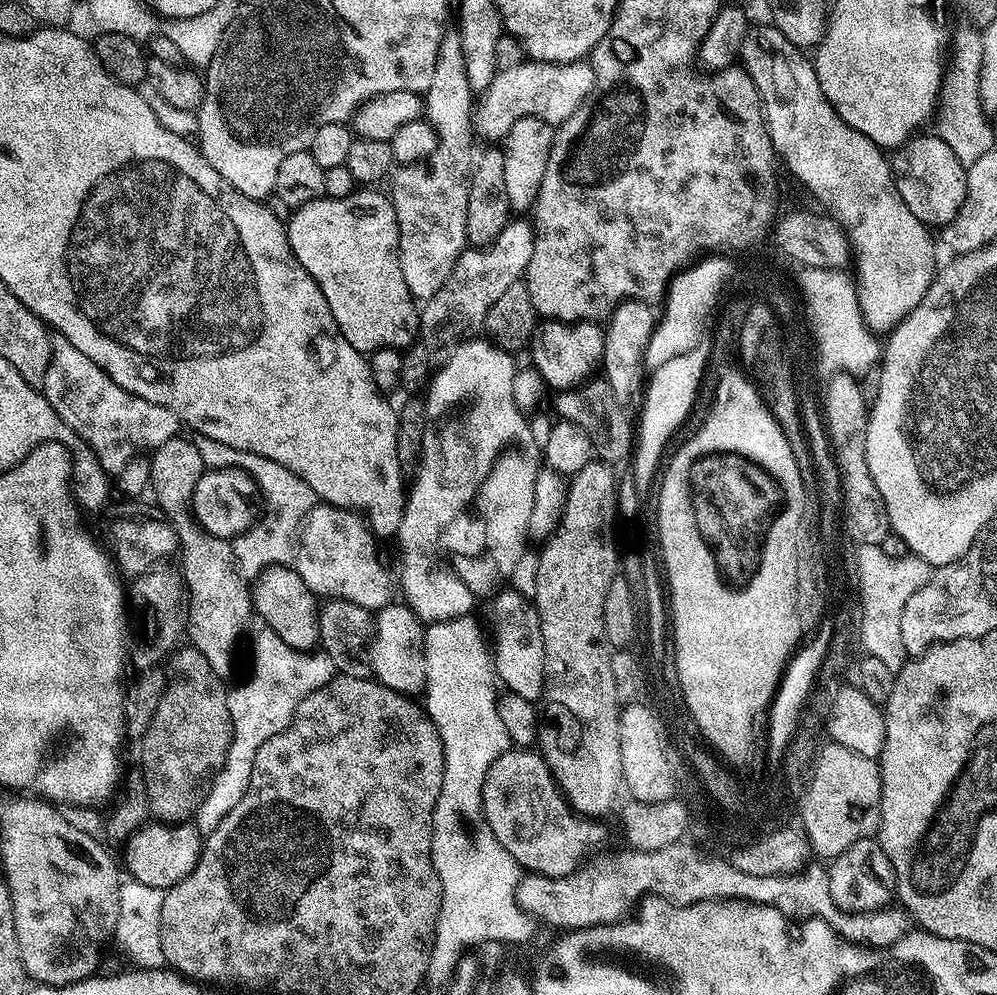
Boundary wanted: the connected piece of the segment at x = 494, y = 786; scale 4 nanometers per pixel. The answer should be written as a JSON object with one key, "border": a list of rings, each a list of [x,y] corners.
{"border":[[[509,750],[500,755],[486,774],[480,802],[483,823],[490,826],[494,838],[498,838],[500,845],[518,861],[521,869],[528,871],[529,868],[540,878],[571,877],[580,868],[584,852],[595,853],[595,848],[608,836],[599,819],[585,818],[569,804],[547,762],[536,750]]]}

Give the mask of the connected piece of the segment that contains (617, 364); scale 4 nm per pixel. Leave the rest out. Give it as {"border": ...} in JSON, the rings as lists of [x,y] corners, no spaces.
{"border":[[[623,300],[606,320],[602,376],[610,382],[610,390],[614,390],[614,398],[618,398],[621,406],[628,406],[636,395],[639,397],[646,384],[644,355],[658,323],[652,308],[651,303],[643,300]]]}

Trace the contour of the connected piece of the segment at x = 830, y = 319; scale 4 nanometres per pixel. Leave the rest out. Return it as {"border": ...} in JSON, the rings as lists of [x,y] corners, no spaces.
{"border":[[[805,268],[804,273],[805,292],[808,295],[808,304],[811,307],[811,316],[819,335],[823,356],[827,358],[830,352],[831,365],[846,366],[852,369],[852,372],[877,367],[882,360],[882,344],[881,341],[876,341],[879,340],[877,333],[873,332],[864,320],[853,277],[848,277],[849,273],[844,270],[825,268]]]}

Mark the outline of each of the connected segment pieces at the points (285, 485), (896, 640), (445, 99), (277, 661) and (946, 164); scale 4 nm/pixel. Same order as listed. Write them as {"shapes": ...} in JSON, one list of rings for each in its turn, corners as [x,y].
{"shapes":[[[[196,436],[194,443],[198,446],[198,454],[202,454],[202,458],[214,456],[216,450],[222,452],[224,454],[224,458],[222,458],[224,468],[228,468],[228,462],[230,462],[230,468],[234,468],[234,462],[238,462],[238,469],[241,466],[248,466],[248,471],[254,470],[254,474],[258,474],[258,478],[266,478],[266,476],[262,476],[262,472],[272,474],[270,488],[276,490],[276,494],[274,494],[274,498],[276,498],[276,524],[272,524],[272,528],[274,528],[272,532],[252,532],[248,528],[232,540],[232,549],[236,555],[240,573],[245,578],[259,578],[268,569],[291,565],[294,560],[294,541],[297,539],[300,525],[304,523],[306,514],[310,514],[310,510],[315,508],[318,503],[314,490],[310,490],[310,486],[306,486],[306,482],[298,479],[293,472],[286,470],[286,466],[278,466],[278,462],[270,462],[258,454],[250,454],[242,450],[234,450],[230,446],[222,446],[222,442],[214,442],[214,438],[206,438],[205,436]]],[[[865,550],[860,555],[865,597],[864,637],[872,652],[877,654],[879,660],[883,660],[883,665],[899,673],[909,659],[906,646],[902,646],[902,610],[906,610],[906,602],[910,602],[910,598],[914,598],[914,594],[926,586],[930,565],[911,554],[895,558],[895,562],[890,564],[873,550]]],[[[452,26],[445,31],[438,46],[438,62],[434,62],[434,79],[423,98],[424,116],[434,126],[440,144],[425,163],[405,164],[397,167],[390,176],[390,199],[400,231],[402,278],[406,278],[406,286],[417,302],[434,298],[434,294],[442,290],[468,244],[466,202],[468,178],[474,163],[474,89],[466,78],[466,58],[462,54],[459,27]]],[[[267,630],[257,634],[252,644],[252,673],[245,684],[233,687],[228,693],[232,741],[222,770],[212,780],[210,794],[206,794],[202,806],[196,811],[194,823],[201,833],[214,831],[234,806],[238,806],[248,789],[252,763],[262,744],[287,730],[303,700],[314,690],[329,684],[335,675],[336,667],[328,656],[294,650],[286,646],[278,634]]],[[[920,134],[916,144],[906,152],[896,152],[900,161],[892,162],[892,177],[896,180],[898,194],[902,194],[902,202],[910,206],[910,214],[914,214],[914,218],[929,226],[950,223],[966,198],[966,167],[949,149],[950,146],[942,138],[934,141],[928,134]]]]}

